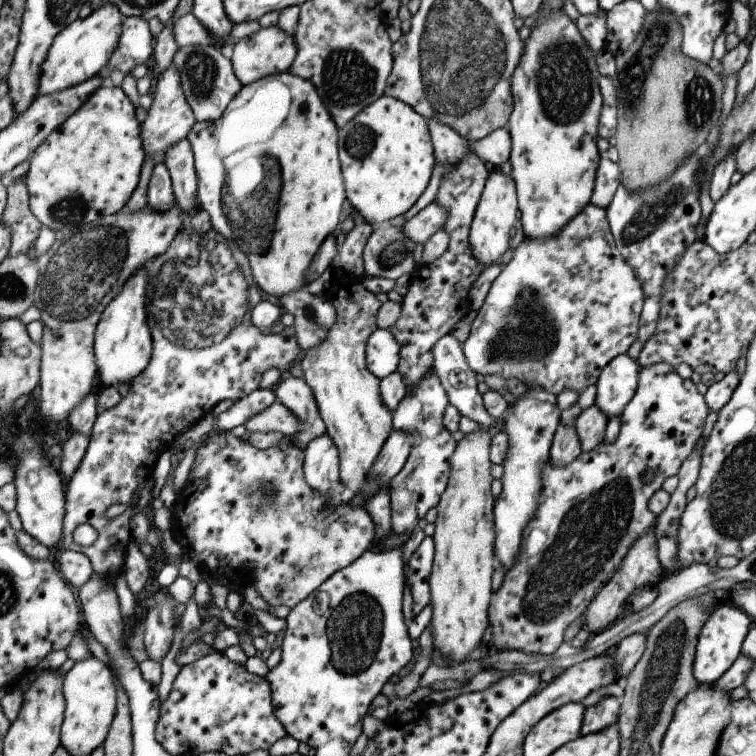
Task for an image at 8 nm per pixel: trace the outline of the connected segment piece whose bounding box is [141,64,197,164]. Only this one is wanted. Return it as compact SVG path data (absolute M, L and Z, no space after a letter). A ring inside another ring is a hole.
M170 65L156 82L156 92L153 94L152 105L148 111L146 120L141 124L141 139L147 155L153 154L156 163L163 163L165 150L175 142L187 138L188 133L197 121L193 110L186 100L182 88L179 70L176 65Z

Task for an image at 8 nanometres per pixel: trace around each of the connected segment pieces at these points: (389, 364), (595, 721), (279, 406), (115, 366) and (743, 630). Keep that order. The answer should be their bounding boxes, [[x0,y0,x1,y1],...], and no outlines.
[[365,329,401,380],[581,696,621,735],[245,401,299,436],[93,267,153,387],[693,599,755,684]]

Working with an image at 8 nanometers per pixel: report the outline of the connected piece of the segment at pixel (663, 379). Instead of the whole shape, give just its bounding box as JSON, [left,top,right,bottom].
[488,362,711,654]

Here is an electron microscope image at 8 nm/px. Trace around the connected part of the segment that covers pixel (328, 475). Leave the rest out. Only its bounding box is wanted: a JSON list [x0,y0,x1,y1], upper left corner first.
[303,433,339,492]

